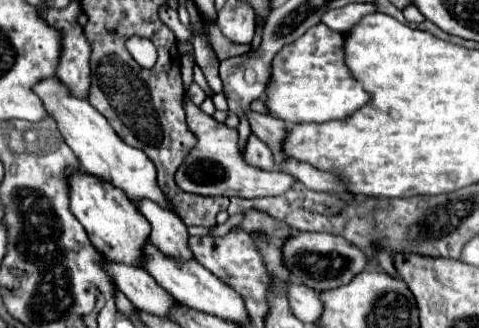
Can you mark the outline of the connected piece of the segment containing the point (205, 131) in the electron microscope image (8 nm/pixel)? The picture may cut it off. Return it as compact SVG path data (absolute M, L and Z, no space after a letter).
M185 97L185 111L187 111L187 123L197 137L197 145L185 157L175 175L175 181L183 191L197 195L225 195L225 197L237 195L253 199L265 195L283 195L283 191L291 189L291 183L295 183L293 175L283 171L259 171L257 167L245 161L245 155L239 147L237 129L215 121L211 115L195 107L187 97Z

